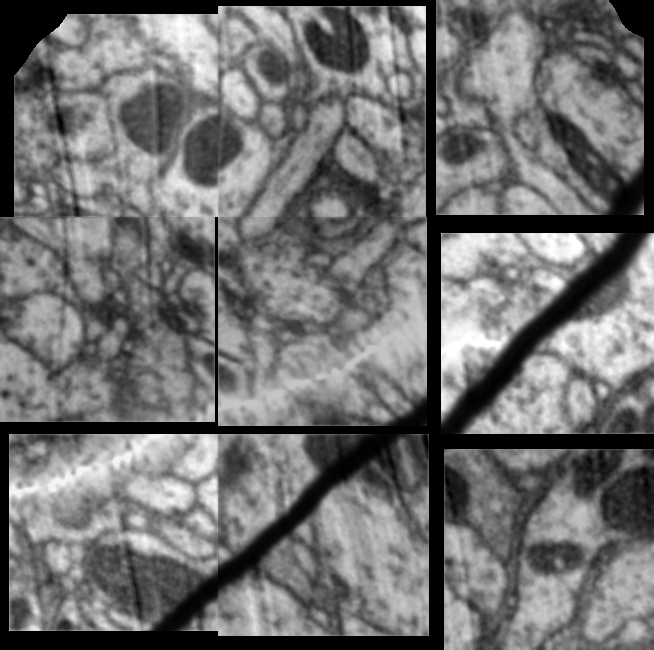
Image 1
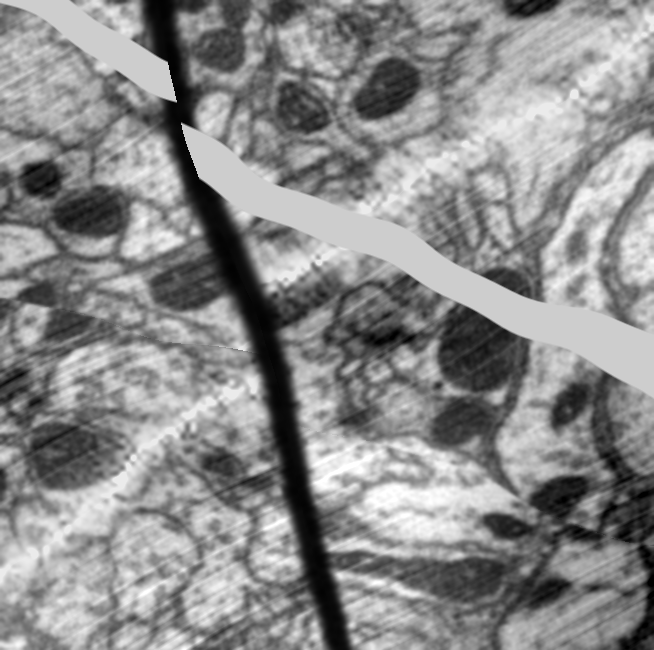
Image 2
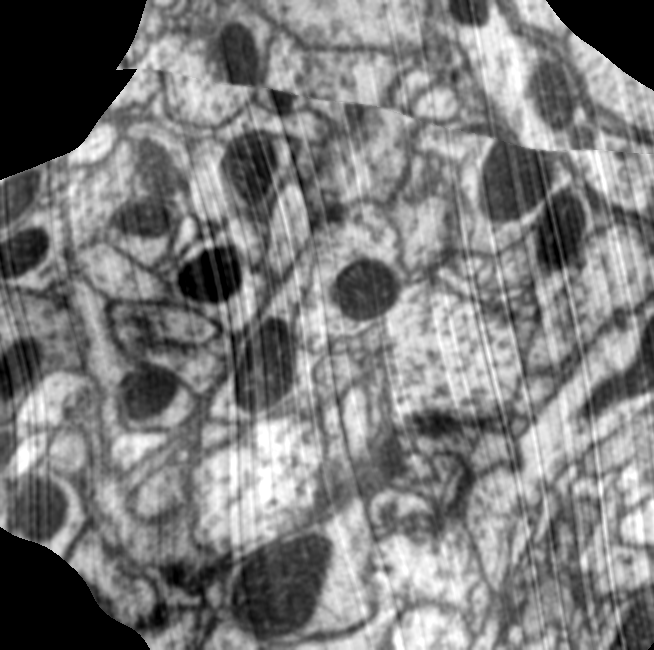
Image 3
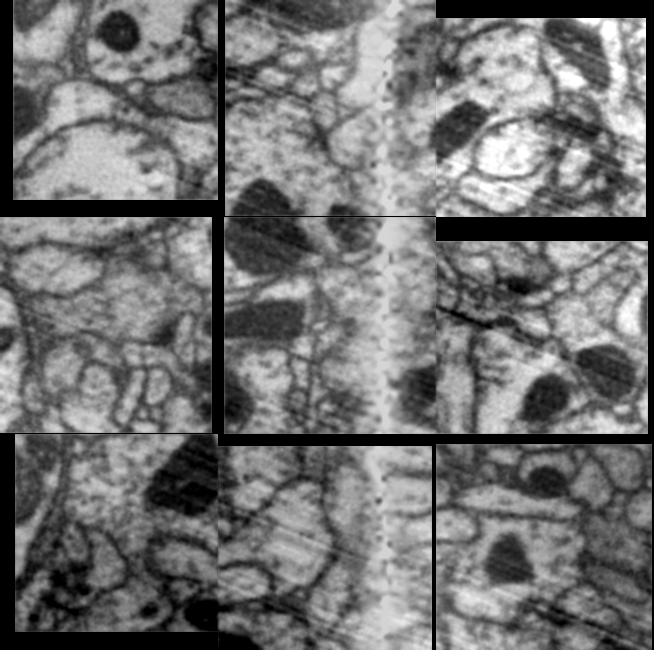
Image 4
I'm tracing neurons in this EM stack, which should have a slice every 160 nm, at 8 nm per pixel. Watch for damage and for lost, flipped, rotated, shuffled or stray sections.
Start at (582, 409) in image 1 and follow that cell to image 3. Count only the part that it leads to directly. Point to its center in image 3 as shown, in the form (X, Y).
(440, 103)

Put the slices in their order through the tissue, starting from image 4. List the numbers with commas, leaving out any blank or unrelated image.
4, 1, 3, 2

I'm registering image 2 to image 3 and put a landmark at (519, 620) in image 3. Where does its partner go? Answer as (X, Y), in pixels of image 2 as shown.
(244, 621)

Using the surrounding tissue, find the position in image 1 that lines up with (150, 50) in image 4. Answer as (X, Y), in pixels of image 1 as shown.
(285, 629)

